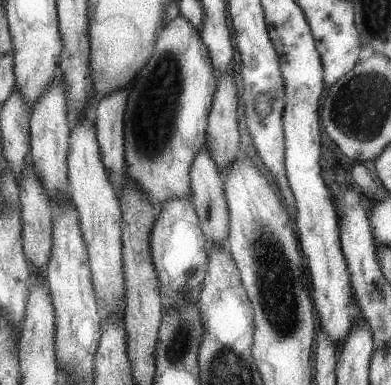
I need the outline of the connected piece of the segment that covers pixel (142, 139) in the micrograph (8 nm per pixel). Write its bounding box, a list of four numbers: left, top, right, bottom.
[123,16,217,209]

